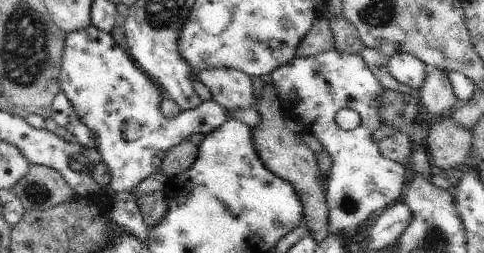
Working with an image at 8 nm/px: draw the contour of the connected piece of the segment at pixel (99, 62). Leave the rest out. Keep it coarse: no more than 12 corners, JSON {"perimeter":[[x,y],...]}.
{"perimeter":[[92,23],[59,78],[95,133],[108,188],[132,192],[169,149],[229,118],[213,99],[174,119],[162,87]]}

